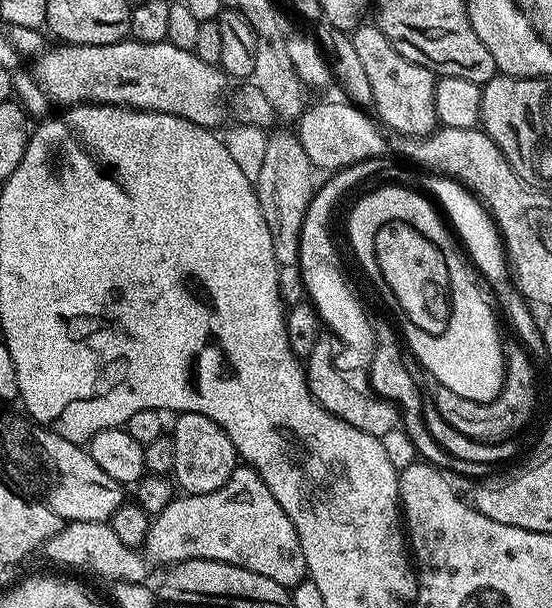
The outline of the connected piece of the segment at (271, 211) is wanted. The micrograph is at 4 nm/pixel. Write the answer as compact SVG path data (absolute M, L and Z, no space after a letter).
M296 131L277 132L265 141L263 166L259 169L259 178L255 182L259 210L263 210L263 218L267 222L267 230L271 230L271 246L275 246L275 266L279 270L279 294L286 305L300 304L306 299L301 267L299 266L299 230L303 230L303 218L307 214L307 206L311 206L311 198L319 187L319 169L307 158L307 150L299 142Z

